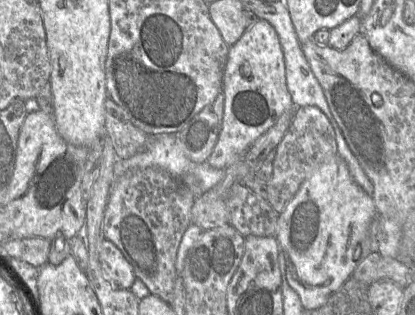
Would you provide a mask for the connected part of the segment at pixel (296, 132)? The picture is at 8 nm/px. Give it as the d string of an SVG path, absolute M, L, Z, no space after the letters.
M315 106L296 108L291 125L277 145L272 160L272 177L267 183L267 200L272 208L282 212L301 185L319 167L337 157L335 131L328 117Z

